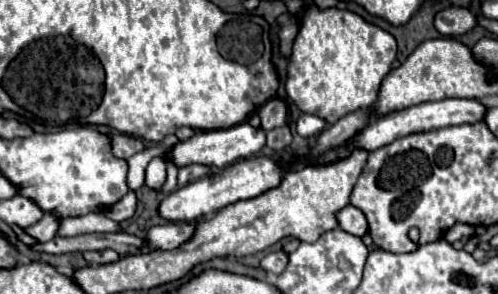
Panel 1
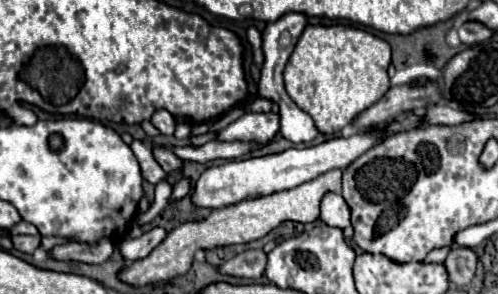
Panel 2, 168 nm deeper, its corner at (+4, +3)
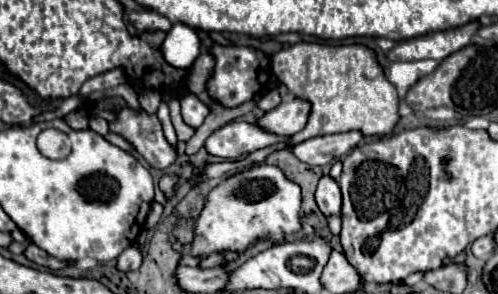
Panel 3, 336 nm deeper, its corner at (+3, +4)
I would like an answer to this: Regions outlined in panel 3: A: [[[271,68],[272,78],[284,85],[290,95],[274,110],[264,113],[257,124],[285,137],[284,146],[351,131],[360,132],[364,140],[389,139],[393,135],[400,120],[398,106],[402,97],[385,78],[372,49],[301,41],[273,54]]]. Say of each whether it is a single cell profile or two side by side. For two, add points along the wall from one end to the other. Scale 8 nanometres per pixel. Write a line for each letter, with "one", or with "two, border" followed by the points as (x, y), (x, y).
A: two, border (289, 95), (307, 99), (310, 104), (310, 110), (305, 125), (295, 134), (286, 138)

